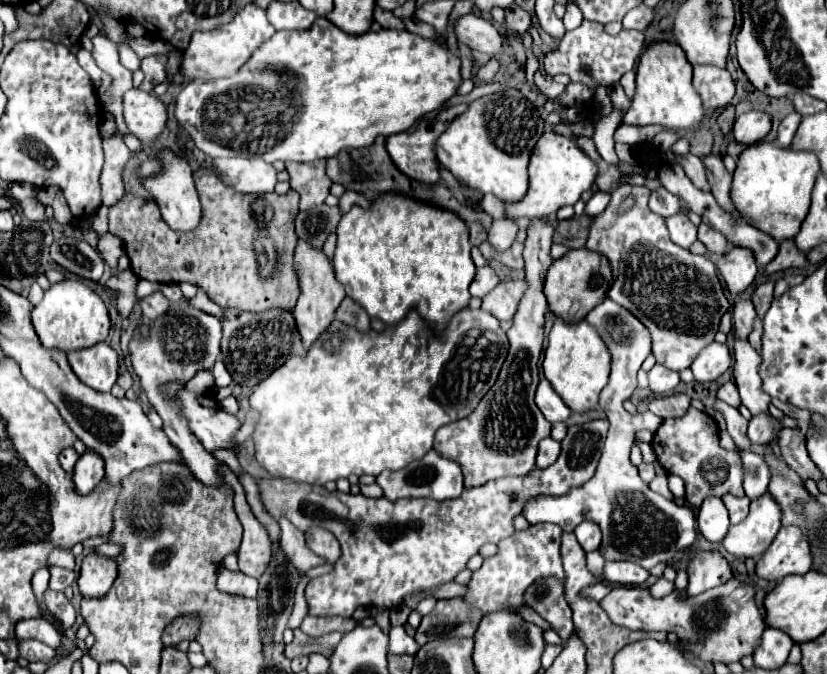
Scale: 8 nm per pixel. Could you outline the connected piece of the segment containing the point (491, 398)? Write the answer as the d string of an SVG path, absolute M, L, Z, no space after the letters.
M532 220L532 228L528 230L528 238L524 242L528 288L520 300L518 312L514 314L514 326L508 330L510 350L496 384L488 390L488 394L484 394L478 408L470 416L450 422L436 432L434 450L462 468L466 488L482 486L488 480L504 476L518 476L518 472L530 472L536 462L538 442L550 436L550 422L538 410L534 392L538 386L538 358L544 340L544 314L548 310L542 288L546 270L554 262L550 256L552 232L554 228L548 228L540 220Z

